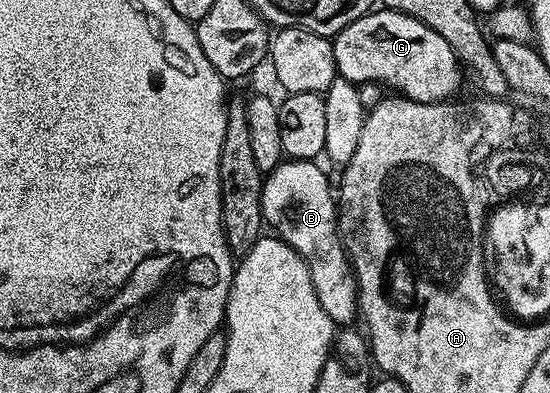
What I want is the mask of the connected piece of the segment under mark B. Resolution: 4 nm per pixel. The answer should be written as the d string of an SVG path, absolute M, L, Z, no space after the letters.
M285 159L267 173L262 187L260 214L264 216L265 226L280 240L294 247L306 263L322 311L326 311L337 326L348 327L358 317L356 275L340 239L338 201L334 196L333 182L332 185L328 182L327 175L316 164L312 159Z

